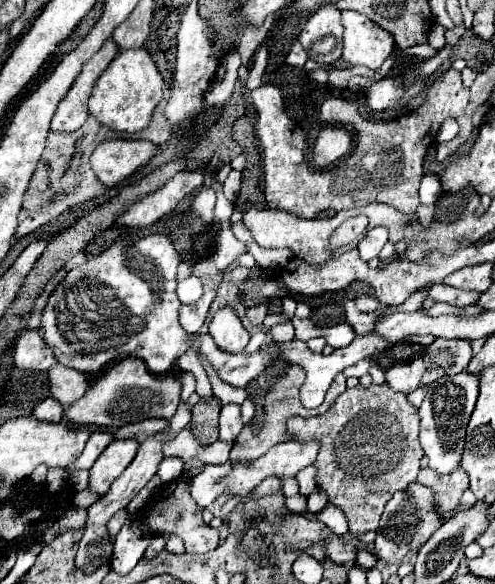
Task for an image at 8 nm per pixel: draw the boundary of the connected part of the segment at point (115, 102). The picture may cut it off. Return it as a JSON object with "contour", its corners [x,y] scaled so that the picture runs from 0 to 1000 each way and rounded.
{"contour":[[[253,84],[240,87],[212,125],[200,132],[180,166],[180,193],[228,224],[277,228],[289,224],[309,200],[313,183],[329,170],[329,132],[317,122],[297,84]]]}

